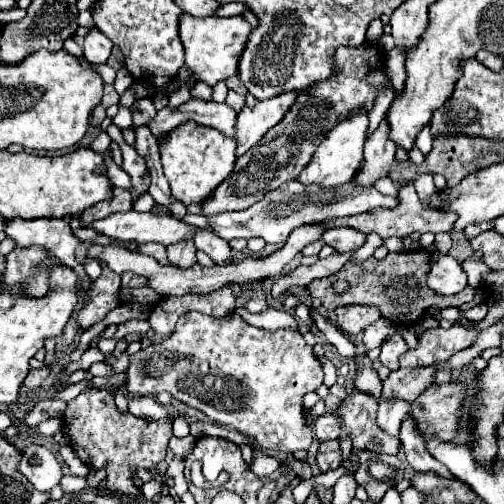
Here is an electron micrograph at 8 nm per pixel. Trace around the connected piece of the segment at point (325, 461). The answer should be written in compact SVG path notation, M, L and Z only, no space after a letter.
M337 440L337 452L329 446L321 446L319 452L317 452L317 466L321 472L327 472L327 470L335 470L343 464L343 454L339 450L339 440Z

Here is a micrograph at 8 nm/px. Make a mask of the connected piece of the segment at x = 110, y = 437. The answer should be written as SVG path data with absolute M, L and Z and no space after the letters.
M89 388L83 390L75 400L69 402L63 424L71 438L71 448L75 454L87 464L97 470L107 470L107 488L115 494L125 496L139 496L141 490L133 484L133 474L137 468L153 468L167 456L167 444L173 436L171 424L167 420L147 422L137 418L129 412L119 414L113 396L107 390Z

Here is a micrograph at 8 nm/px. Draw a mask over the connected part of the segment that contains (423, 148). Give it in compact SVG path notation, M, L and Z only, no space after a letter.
M429 122L425 128L417 135L415 144L419 150L424 154L428 154L432 149L433 136L430 132L431 123Z

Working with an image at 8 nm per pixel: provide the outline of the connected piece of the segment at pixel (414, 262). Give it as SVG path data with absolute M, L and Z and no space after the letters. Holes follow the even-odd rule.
M423 248L411 250L411 252L391 252L381 262L373 256L367 258L365 262L347 262L337 274L321 278L321 280L313 280L307 288L309 288L309 294L313 298L319 298L327 310L335 310L339 306L351 306L351 304L373 304L373 306L381 308L383 318L395 322L405 316L405 322L409 322L409 324L415 324L423 316L423 312L429 310L431 306L459 308L461 304L471 302L475 296L475 288L471 288L471 286L467 286L463 292L459 292L455 296L441 296L441 294L433 292L427 284L423 284ZM339 278L343 278L351 284L351 290L341 296L333 294L333 288L331 288L331 284Z

